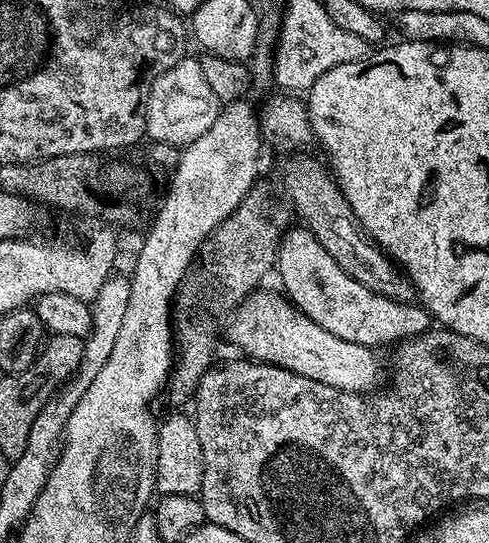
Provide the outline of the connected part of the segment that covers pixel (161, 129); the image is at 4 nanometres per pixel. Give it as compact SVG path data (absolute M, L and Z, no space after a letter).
M185 56L152 81L144 100L144 128L153 143L183 148L198 140L198 136L214 124L221 109L221 100L214 96L210 84L206 84L199 61L195 57Z

